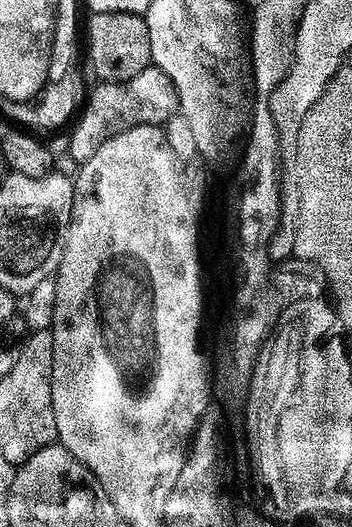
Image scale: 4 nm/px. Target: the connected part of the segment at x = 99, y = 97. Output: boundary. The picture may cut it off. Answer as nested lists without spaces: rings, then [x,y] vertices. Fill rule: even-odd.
[[[153,64],[147,65],[134,79],[100,81],[89,93],[87,90],[86,100],[71,126],[73,129],[72,138],[68,141],[68,153],[73,157],[73,162],[85,161],[94,155],[94,151],[98,151],[98,147],[102,147],[102,143],[106,143],[106,139],[114,139],[114,135],[122,135],[122,131],[130,131],[130,127],[139,125],[163,127],[179,111],[178,91],[174,91],[170,75]]]

